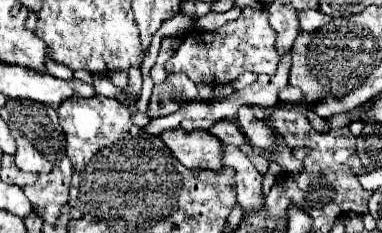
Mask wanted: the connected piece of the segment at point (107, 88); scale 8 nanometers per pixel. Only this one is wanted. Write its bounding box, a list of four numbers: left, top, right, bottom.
[94,75,118,97]

